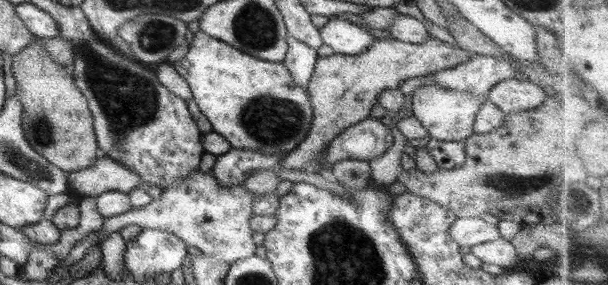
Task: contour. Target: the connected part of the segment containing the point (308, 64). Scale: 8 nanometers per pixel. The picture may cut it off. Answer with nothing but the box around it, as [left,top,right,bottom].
[282,37,319,89]

